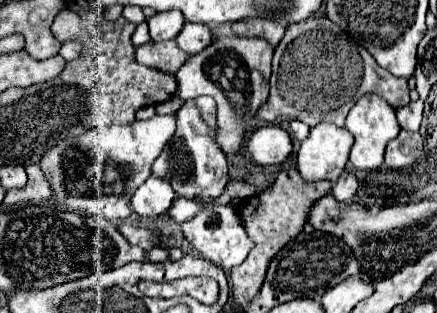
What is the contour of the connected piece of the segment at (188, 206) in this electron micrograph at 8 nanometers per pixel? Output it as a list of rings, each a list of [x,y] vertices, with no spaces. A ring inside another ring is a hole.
[[[178,198],[178,200],[174,200],[172,208],[168,210],[168,216],[176,222],[188,222],[202,210],[204,210],[202,202],[194,200],[194,198]]]

